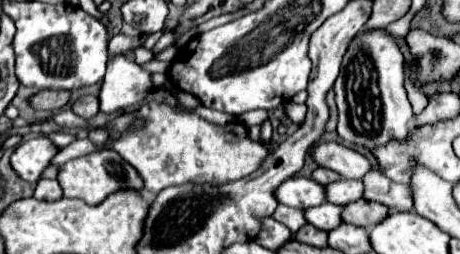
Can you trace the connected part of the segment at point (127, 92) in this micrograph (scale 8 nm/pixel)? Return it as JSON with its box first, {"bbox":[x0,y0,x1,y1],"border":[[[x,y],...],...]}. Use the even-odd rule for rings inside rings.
{"bbox":[99,55,155,113],"border":[[[117,55],[107,63],[105,79],[99,91],[100,111],[113,113],[145,101],[155,87],[151,75],[137,63]]]}

